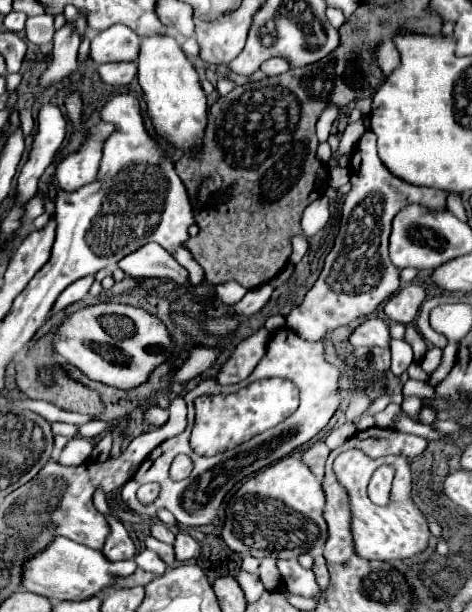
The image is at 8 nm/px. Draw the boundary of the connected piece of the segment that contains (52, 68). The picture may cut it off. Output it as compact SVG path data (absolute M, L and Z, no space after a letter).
M65 23L53 39L53 61L49 65L49 69L43 73L41 77L41 87L49 87L57 81L61 81L63 77L67 77L69 73L75 71L77 63L77 51L79 51L79 43L81 43L81 35L77 33L73 23Z

